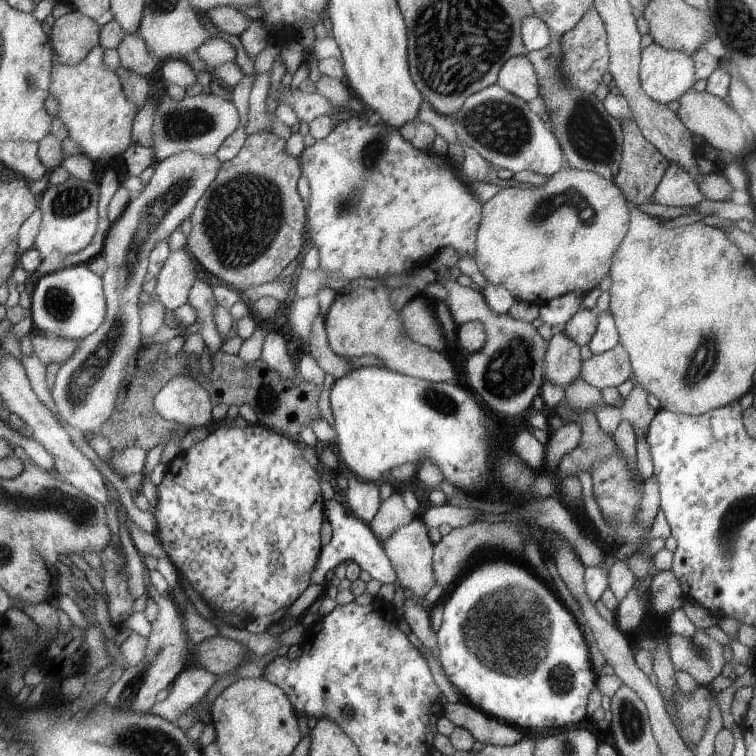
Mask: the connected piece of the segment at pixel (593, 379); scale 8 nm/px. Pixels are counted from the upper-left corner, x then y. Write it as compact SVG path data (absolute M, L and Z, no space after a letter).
M619 342L614 348L599 355L583 359L579 376L588 384L602 390L617 387L630 378L631 360L627 348Z

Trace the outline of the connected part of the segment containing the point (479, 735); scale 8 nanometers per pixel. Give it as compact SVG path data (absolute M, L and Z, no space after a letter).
M462 699L454 704L446 701L444 716L456 727L469 730L484 745L512 746L523 737L512 724L500 722Z

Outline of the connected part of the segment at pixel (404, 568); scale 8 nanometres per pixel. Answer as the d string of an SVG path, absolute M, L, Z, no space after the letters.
M414 518L408 524L399 526L382 545L386 556L395 566L402 587L410 589L418 597L424 597L430 592L430 588L437 584L435 574L432 574L432 548L435 546L432 546L430 529L422 519Z

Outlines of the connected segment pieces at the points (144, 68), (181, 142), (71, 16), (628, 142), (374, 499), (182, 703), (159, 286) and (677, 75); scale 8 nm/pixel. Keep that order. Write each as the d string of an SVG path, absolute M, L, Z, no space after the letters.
M134 33L126 34L117 49L121 66L144 77L148 76L158 64L158 60L149 55L146 41Z
M213 93L185 95L181 100L175 100L166 94L156 103L156 114L154 114L152 126L154 144L151 146L155 162L188 150L203 155L214 155L222 146L222 142L240 124L240 116L234 103Z
M70 11L50 28L58 64L74 66L99 45L101 25L80 11Z
M632 118L623 119L623 153L620 170L614 177L616 186L626 195L627 202L632 206L640 206L653 202L653 194L660 184L666 169L669 167L668 160L643 134L638 124Z
M356 475L350 476L348 482L345 497L349 509L365 523L369 523L383 501L380 499L380 484L359 479Z
M188 667L176 677L166 699L152 707L152 715L176 724L180 715L196 705L218 678L219 676L208 672L204 667Z
M187 248L172 251L157 274L154 296L168 311L188 303L189 292L196 282L196 268Z
M653 42L642 51L639 66L639 78L646 95L656 102L667 105L672 100L679 100L695 83L695 61L684 51L668 50Z

